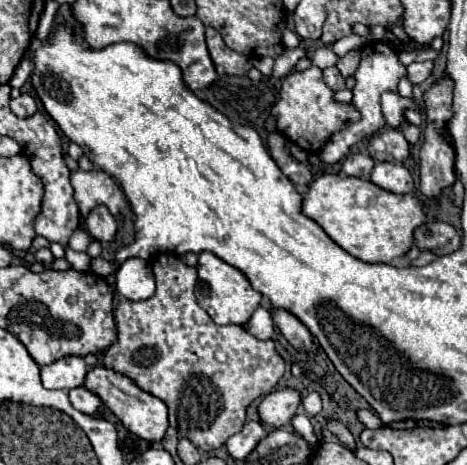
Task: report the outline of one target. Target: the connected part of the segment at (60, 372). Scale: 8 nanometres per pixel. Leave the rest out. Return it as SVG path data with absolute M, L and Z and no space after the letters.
M67 356L53 364L41 366L41 382L45 388L71 390L83 384L87 374L87 364L83 358Z

